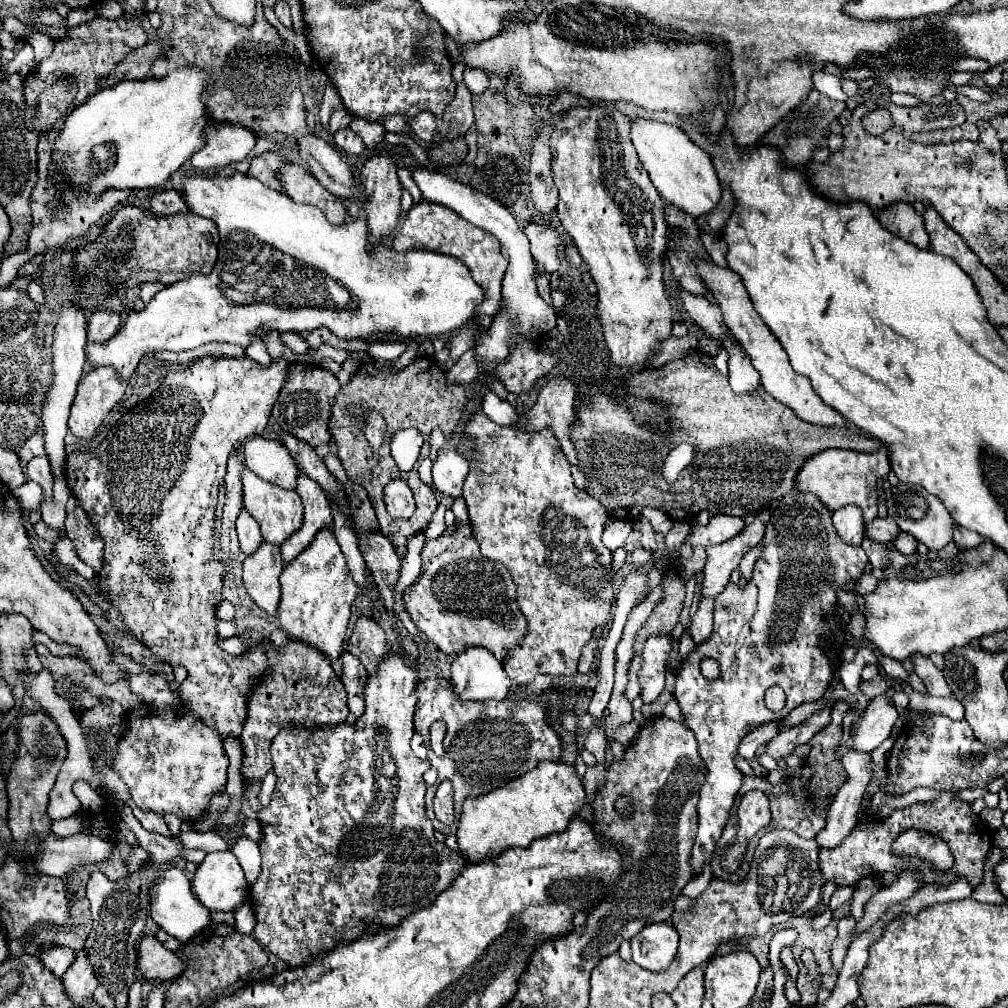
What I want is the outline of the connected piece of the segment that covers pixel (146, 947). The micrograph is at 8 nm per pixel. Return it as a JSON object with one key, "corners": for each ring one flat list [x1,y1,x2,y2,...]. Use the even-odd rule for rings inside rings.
{"corners":[[145,936,139,944,139,970,147,980,165,982,181,976,185,964,175,952,167,950,155,936]]}

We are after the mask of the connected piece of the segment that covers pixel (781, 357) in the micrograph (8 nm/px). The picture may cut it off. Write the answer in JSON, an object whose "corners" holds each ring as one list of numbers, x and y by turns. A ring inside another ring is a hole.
{"corners":[[695,260,695,268,701,276,701,280,705,282,705,286,709,288,711,296,715,298,715,302,719,304,721,312,723,312,723,322,725,326,731,330,731,334,737,338,737,342,743,346,743,350,749,354,755,370,761,374,761,384,763,388,781,404,787,404,799,418,803,418,805,422,811,424,819,424,819,426,835,426,841,428,847,424,847,420,835,412,831,406,823,404,823,400,815,394,815,390,811,388,811,382,807,376,797,374,787,358,787,352,783,350,781,342,773,336,773,332,767,328,767,324,761,320,761,316,755,312,751,298,743,286,743,280,739,274,735,274,729,268,721,268,713,262,707,260]]}

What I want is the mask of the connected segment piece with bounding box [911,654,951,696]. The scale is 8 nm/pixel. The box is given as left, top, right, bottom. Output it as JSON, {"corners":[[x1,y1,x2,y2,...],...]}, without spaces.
{"corners":[[915,654,911,660,913,660,913,666,915,666,915,674,925,682,929,694,951,696,951,690,949,690,945,678,943,678,943,672,929,660,929,656]]}

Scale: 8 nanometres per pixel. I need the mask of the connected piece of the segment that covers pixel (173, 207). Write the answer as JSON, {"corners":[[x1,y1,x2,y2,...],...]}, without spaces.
{"corners":[[161,190,161,192,155,192,151,196,151,210,155,214,167,216,167,214,185,212,187,210,187,204,183,202,183,198,175,190]]}

